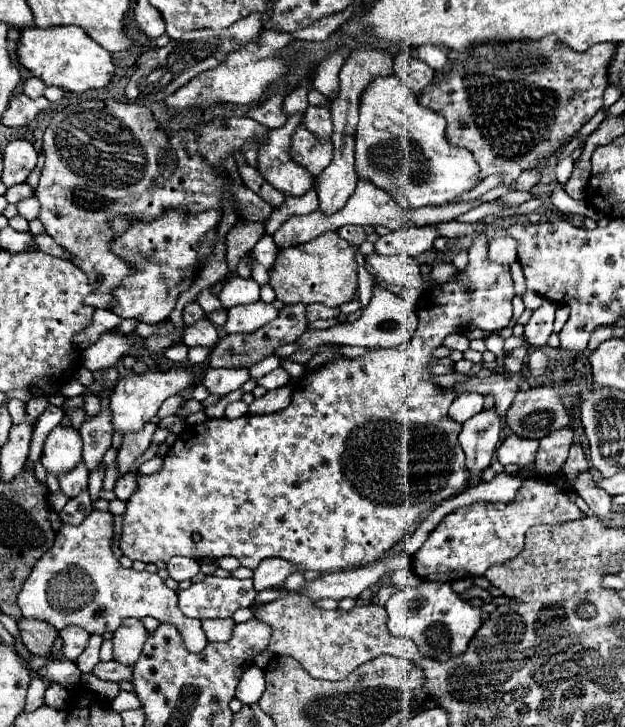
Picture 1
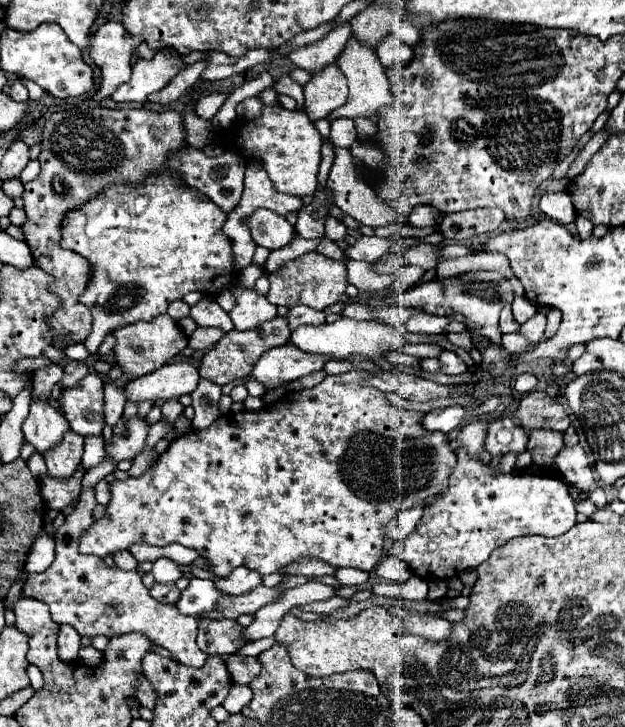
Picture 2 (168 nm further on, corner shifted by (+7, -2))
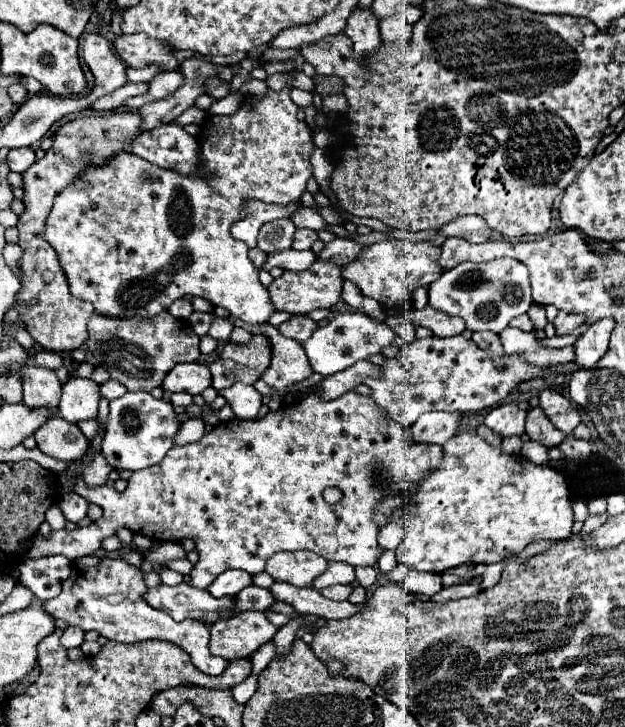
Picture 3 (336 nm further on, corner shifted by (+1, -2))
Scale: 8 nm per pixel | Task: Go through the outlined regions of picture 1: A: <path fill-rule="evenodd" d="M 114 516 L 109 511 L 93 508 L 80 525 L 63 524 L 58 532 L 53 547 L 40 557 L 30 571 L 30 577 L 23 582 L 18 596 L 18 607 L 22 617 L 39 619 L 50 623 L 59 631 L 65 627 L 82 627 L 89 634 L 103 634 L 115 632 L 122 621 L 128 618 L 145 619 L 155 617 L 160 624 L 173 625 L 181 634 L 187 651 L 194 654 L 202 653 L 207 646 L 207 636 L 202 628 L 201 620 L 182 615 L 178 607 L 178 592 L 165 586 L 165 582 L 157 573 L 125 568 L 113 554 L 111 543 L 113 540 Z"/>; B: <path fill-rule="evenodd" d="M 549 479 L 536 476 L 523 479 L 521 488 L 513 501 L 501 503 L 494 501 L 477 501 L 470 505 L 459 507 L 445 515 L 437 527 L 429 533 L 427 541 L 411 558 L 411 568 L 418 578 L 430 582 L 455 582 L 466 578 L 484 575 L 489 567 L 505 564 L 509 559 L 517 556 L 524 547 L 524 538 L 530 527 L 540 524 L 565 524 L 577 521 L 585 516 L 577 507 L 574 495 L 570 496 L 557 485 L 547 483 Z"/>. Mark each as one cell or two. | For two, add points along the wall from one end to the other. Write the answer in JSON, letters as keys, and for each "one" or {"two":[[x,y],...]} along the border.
{"A":"one","B":"one"}

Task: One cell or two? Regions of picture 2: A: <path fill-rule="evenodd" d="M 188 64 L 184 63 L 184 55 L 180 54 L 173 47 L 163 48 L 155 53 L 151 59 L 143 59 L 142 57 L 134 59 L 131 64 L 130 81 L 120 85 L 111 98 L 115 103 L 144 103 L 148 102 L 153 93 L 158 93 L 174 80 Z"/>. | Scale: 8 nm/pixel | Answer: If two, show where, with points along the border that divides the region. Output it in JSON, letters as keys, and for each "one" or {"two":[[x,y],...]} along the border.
{"A":"one"}

